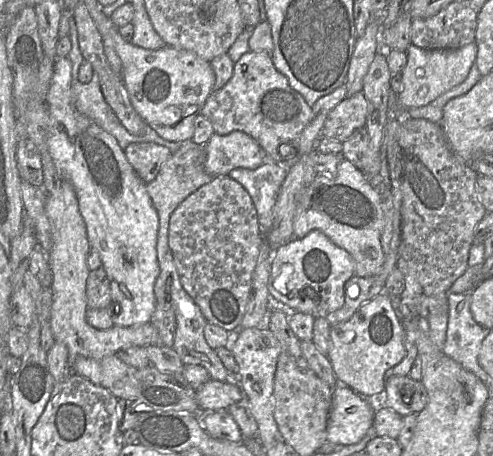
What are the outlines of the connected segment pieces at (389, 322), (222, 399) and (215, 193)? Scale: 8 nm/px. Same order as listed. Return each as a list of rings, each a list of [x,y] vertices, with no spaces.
[[[385,292],[363,303],[347,321],[330,327],[327,352],[337,385],[344,384],[361,397],[385,390],[385,373],[405,355],[403,327],[394,300]]]
[[[231,376],[226,381],[209,379],[195,392],[201,412],[227,410],[243,396],[241,387]]]
[[[229,175],[213,177],[186,197],[171,214],[168,241],[181,284],[200,308],[207,323],[236,333],[246,310],[263,242],[257,211],[247,190]]]

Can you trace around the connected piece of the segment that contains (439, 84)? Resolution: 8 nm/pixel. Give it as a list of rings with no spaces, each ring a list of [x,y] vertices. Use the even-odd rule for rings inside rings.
[[[475,42],[459,49],[429,50],[410,45],[406,51],[407,63],[402,71],[403,89],[397,94],[399,104],[405,108],[426,106],[437,97],[462,83],[477,55]]]

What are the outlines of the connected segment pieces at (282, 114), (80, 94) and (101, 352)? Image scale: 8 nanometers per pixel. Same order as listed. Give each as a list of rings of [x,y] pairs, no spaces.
[[[248,51],[235,62],[233,74],[229,81],[222,88],[210,93],[201,113],[211,122],[215,133],[224,135],[234,130],[243,131],[258,142],[265,152],[266,161],[291,165],[297,159],[294,148],[311,118],[312,106],[290,86],[287,78],[276,69],[271,54]]]
[[[93,70],[89,83],[78,79],[78,72],[71,72],[71,88],[74,103],[78,111],[88,117],[102,129],[113,135],[122,150],[135,142],[152,142],[167,147],[172,152],[178,150],[181,142],[169,141],[162,138],[147,123],[143,134],[133,135],[120,122],[112,108],[105,101],[98,74]]]
[[[61,180],[60,187],[56,191],[46,193],[46,213],[52,227],[53,238],[53,246],[48,253],[53,295],[50,325],[54,340],[67,347],[69,364],[70,358],[78,355],[101,359],[116,355],[119,350],[132,346],[161,345],[158,331],[150,322],[128,327],[114,325],[106,330],[98,330],[88,324],[86,282],[90,270],[86,264],[86,257],[91,247],[74,187],[68,180]]]

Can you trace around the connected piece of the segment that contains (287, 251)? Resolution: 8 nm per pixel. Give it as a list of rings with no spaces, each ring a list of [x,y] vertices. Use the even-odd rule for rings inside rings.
[[[312,230],[304,237],[293,237],[274,249],[268,292],[273,303],[288,312],[297,311],[325,317],[343,305],[345,283],[353,275],[355,275],[355,262],[351,255],[320,230]],[[307,291],[310,292],[309,296],[306,295]]]

